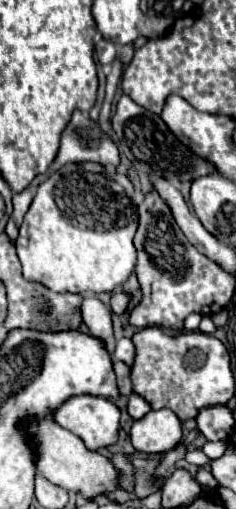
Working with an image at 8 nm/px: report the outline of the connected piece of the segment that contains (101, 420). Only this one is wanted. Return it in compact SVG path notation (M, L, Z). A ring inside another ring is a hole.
M73 396L53 414L53 420L79 436L89 450L107 448L119 438L121 410L101 396Z

